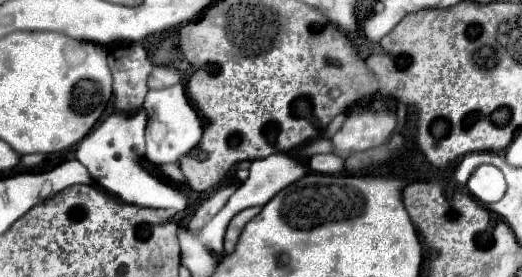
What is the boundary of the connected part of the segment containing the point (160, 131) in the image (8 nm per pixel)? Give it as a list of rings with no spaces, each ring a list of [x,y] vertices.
[[[171,85],[165,89],[151,89],[145,97],[143,109],[147,113],[147,127],[145,127],[145,139],[147,139],[147,159],[155,165],[163,161],[177,163],[183,153],[193,149],[203,133],[201,119],[197,117],[195,109],[189,105],[189,99],[185,95],[183,85]]]

